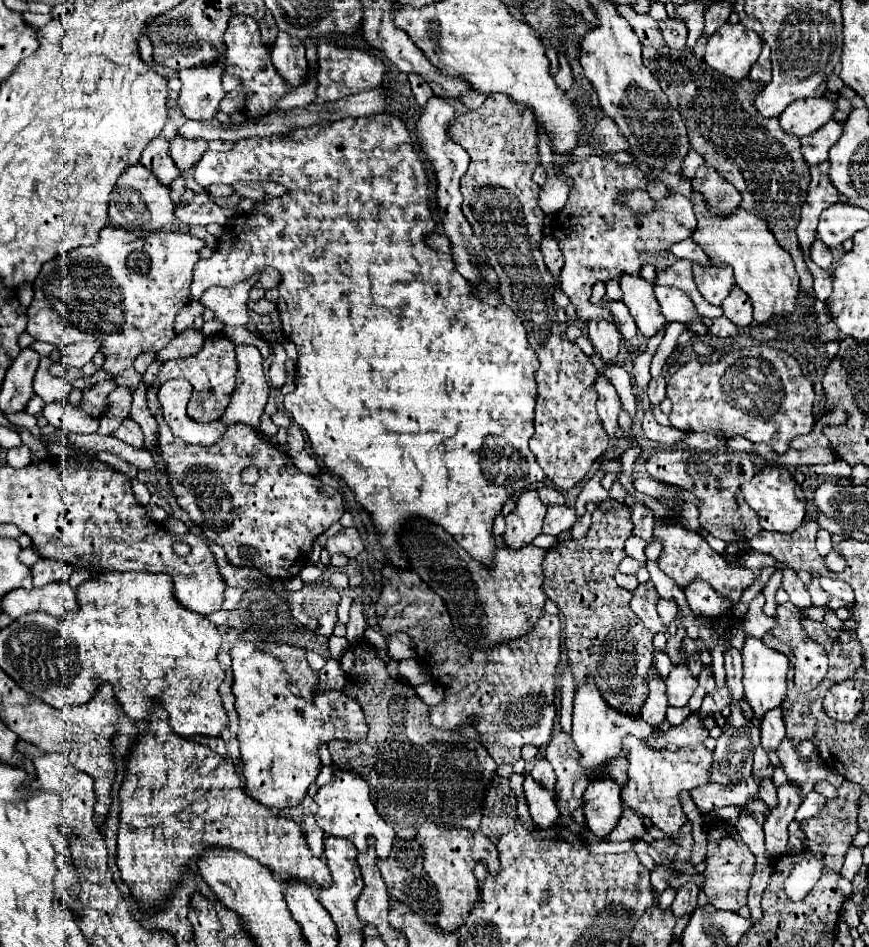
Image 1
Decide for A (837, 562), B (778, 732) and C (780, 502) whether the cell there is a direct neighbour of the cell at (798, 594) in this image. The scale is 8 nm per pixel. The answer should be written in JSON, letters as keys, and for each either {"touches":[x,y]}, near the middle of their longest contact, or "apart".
{"A":"apart","B":"apart","C":"apart"}

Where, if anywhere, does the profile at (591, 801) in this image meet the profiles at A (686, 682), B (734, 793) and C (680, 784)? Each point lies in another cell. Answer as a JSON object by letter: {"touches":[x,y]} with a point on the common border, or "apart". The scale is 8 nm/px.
{"A":"apart","B":"apart","C":{"touches":[620,795]}}

